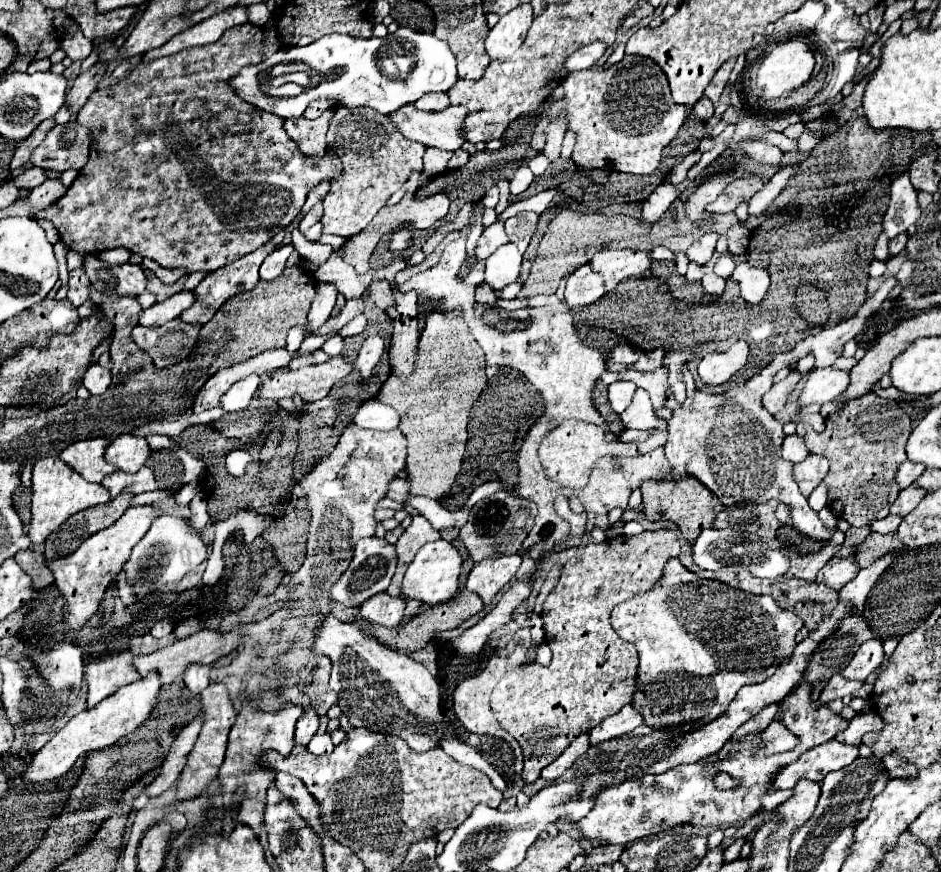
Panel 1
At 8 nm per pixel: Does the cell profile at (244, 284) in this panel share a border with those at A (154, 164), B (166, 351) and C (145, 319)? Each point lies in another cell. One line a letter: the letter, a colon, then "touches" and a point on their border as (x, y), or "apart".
A: touches (240, 257)
B: touches (189, 323)
C: touches (190, 305)

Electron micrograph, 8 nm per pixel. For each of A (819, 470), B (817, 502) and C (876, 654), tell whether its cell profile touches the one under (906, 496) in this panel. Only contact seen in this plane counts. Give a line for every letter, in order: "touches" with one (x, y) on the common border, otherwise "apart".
A: apart
B: apart
C: apart

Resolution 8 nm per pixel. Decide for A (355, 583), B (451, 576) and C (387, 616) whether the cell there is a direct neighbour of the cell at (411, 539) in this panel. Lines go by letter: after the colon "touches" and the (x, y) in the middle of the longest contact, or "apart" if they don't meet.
A: touches (395, 568)
B: touches (411, 562)
C: touches (392, 595)

